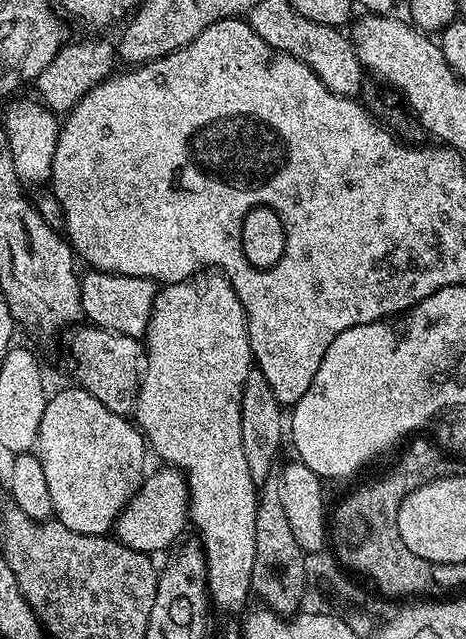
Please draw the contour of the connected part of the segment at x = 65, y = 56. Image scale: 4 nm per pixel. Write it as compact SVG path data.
M92 38L89 42L72 42L61 46L60 51L42 68L42 72L34 79L35 97L43 105L57 115L67 115L82 96L86 96L99 82L111 78L118 66L118 50L115 45L103 42L100 38Z

